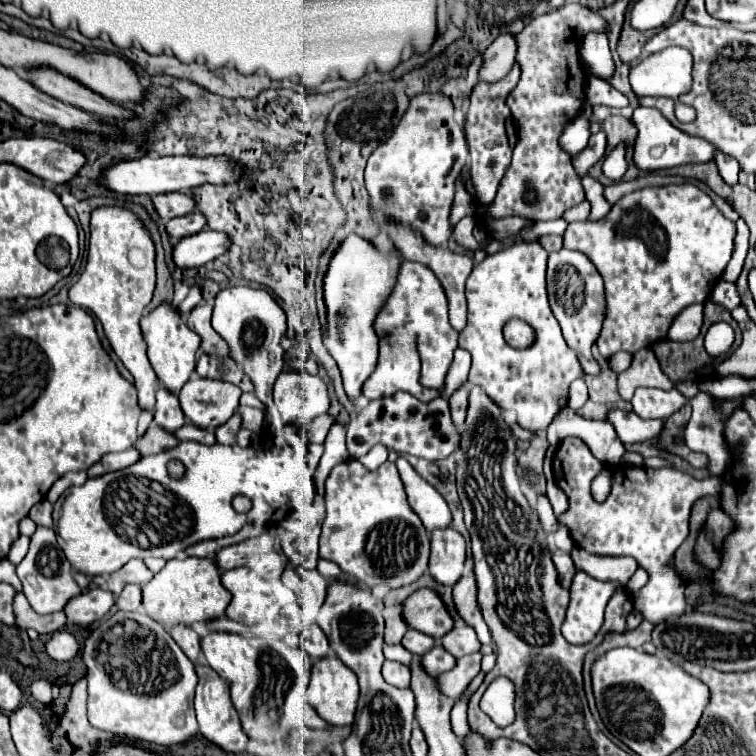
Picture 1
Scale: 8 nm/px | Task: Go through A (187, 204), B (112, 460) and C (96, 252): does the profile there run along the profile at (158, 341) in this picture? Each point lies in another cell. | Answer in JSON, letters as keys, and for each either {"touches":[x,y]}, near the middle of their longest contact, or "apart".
{"A":"apart","B":"apart","C":{"touches":[146,344]}}

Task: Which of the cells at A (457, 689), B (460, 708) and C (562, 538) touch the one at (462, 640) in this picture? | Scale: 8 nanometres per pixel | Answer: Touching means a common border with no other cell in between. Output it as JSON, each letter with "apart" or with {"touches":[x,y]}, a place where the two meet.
{"A":{"touches":[468,654]},"B":"apart","C":"apart"}

